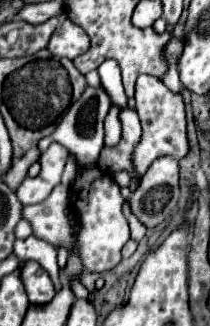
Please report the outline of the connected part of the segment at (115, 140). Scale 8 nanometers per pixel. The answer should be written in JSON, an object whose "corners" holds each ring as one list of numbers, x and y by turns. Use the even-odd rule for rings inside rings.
{"corners":[[116,105,110,107,108,117,106,117,106,137,104,137,104,147,118,145,122,137,122,121,120,121,120,109]]}

